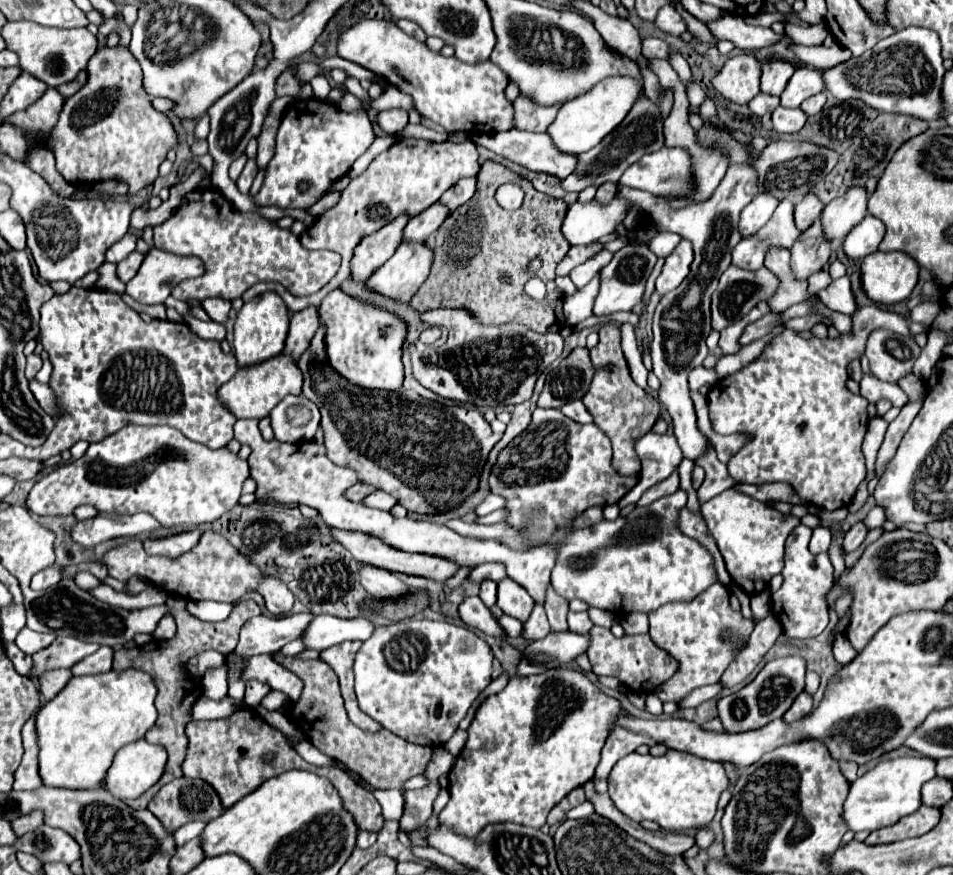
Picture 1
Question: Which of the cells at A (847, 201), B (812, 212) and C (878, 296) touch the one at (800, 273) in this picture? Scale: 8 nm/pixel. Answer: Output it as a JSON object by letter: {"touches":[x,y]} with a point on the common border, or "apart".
{"A":{"touches":[824,235]},"B":{"touches":[810,225]},"C":"apart"}

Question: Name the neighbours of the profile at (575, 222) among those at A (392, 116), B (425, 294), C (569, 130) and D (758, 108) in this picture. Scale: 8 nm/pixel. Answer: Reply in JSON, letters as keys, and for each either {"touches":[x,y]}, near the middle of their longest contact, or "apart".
{"A":"apart","B":{"touches":[562,231]},"C":"apart","D":"apart"}

